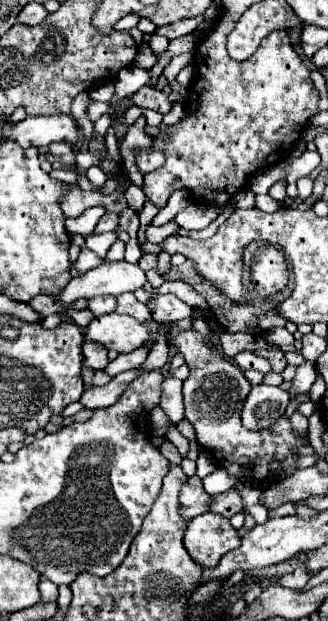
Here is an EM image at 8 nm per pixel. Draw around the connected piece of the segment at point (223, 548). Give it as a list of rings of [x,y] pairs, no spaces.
[[[201,513],[187,523],[183,545],[191,559],[199,565],[217,565],[217,561],[239,543],[239,531],[235,531],[227,517],[217,513]]]

